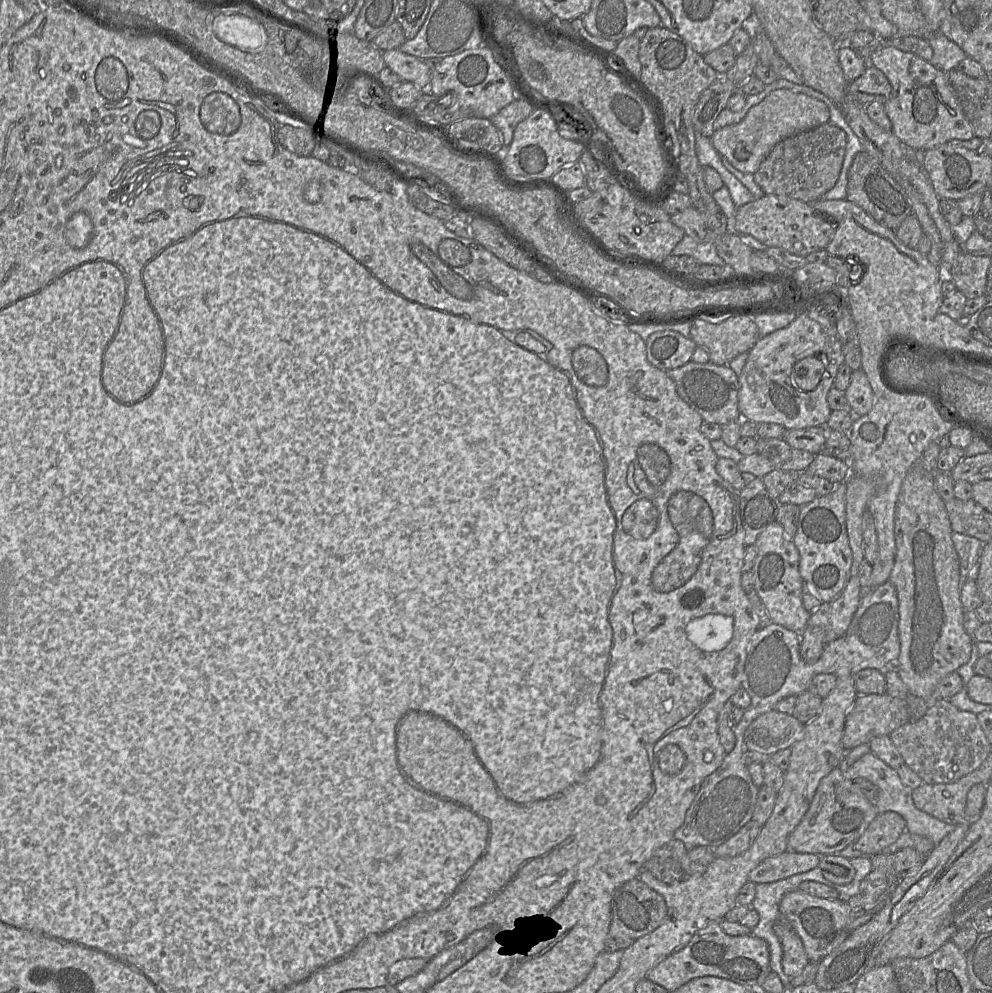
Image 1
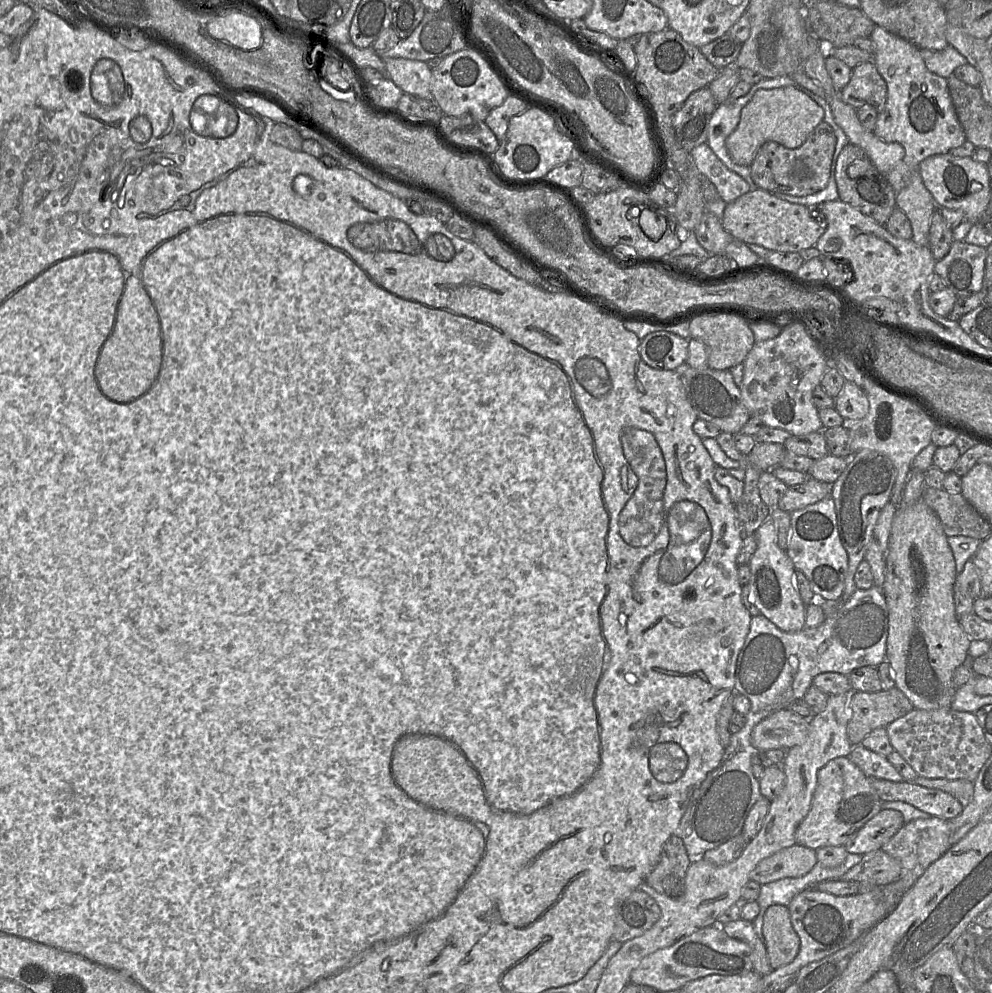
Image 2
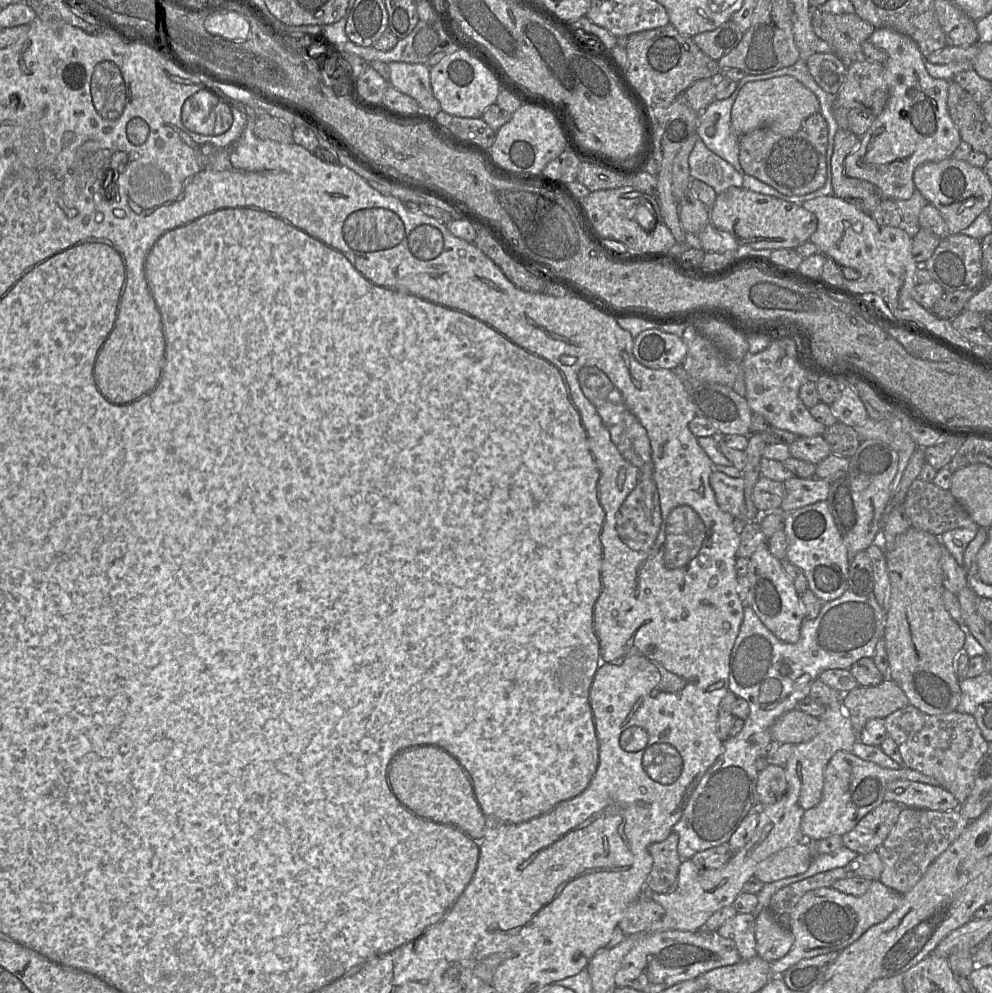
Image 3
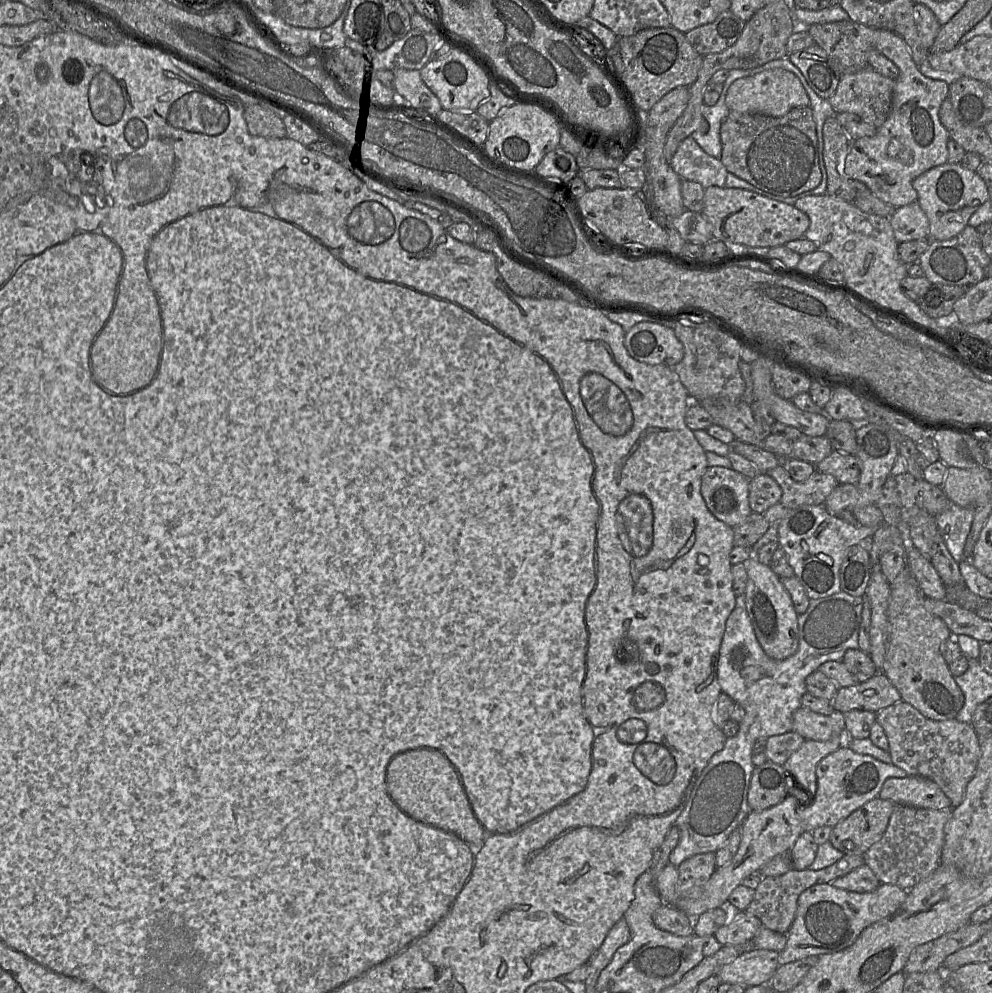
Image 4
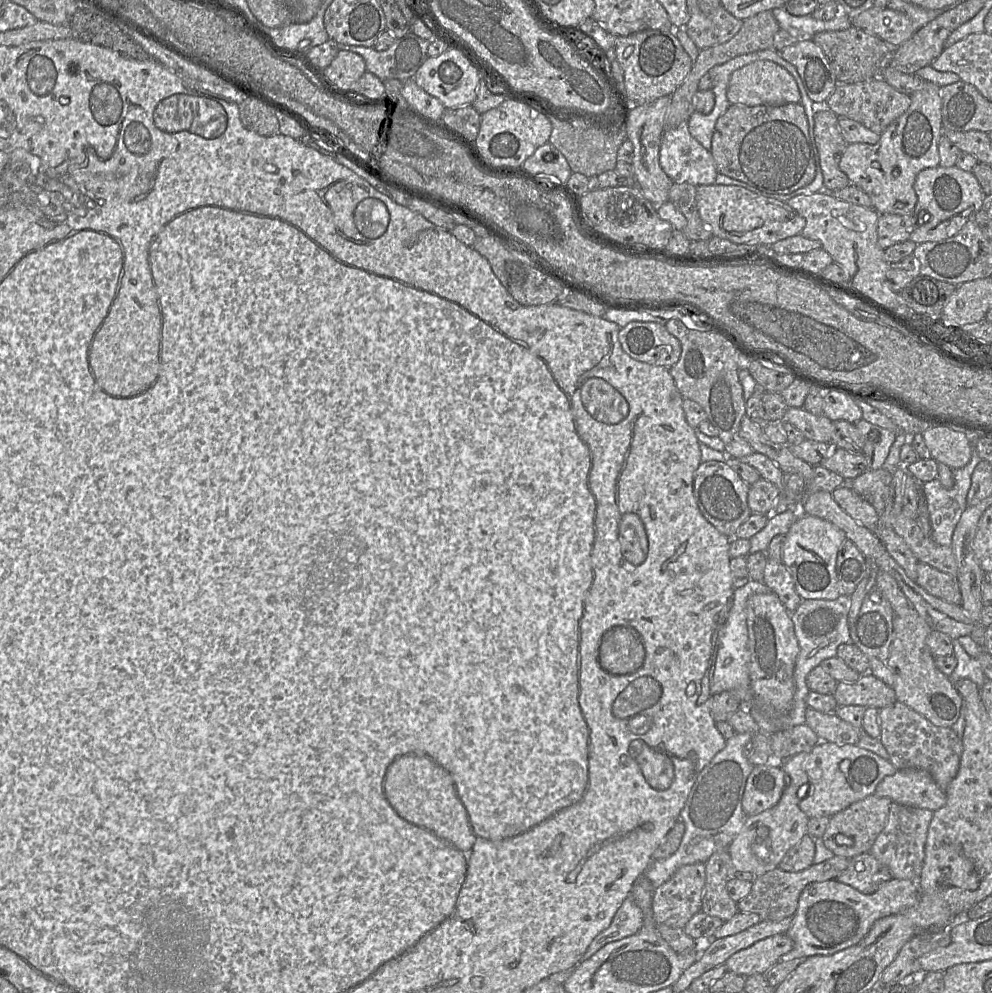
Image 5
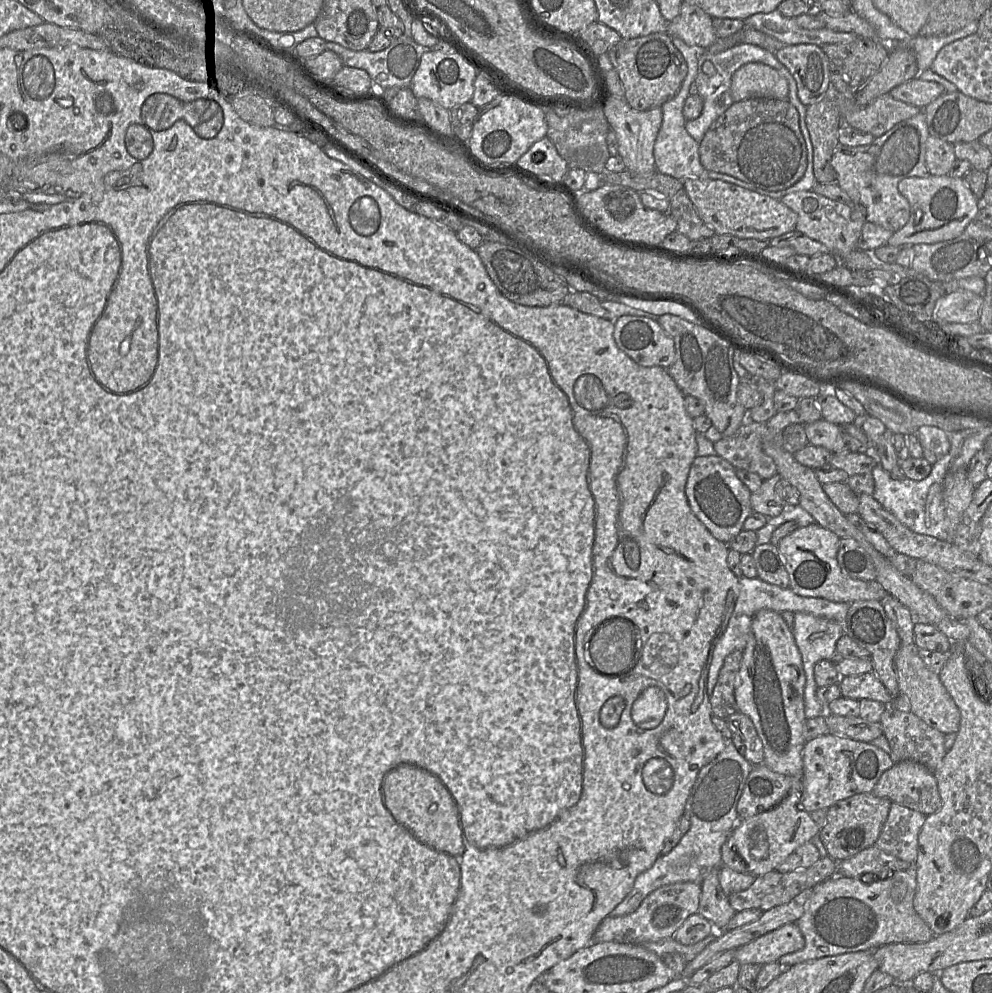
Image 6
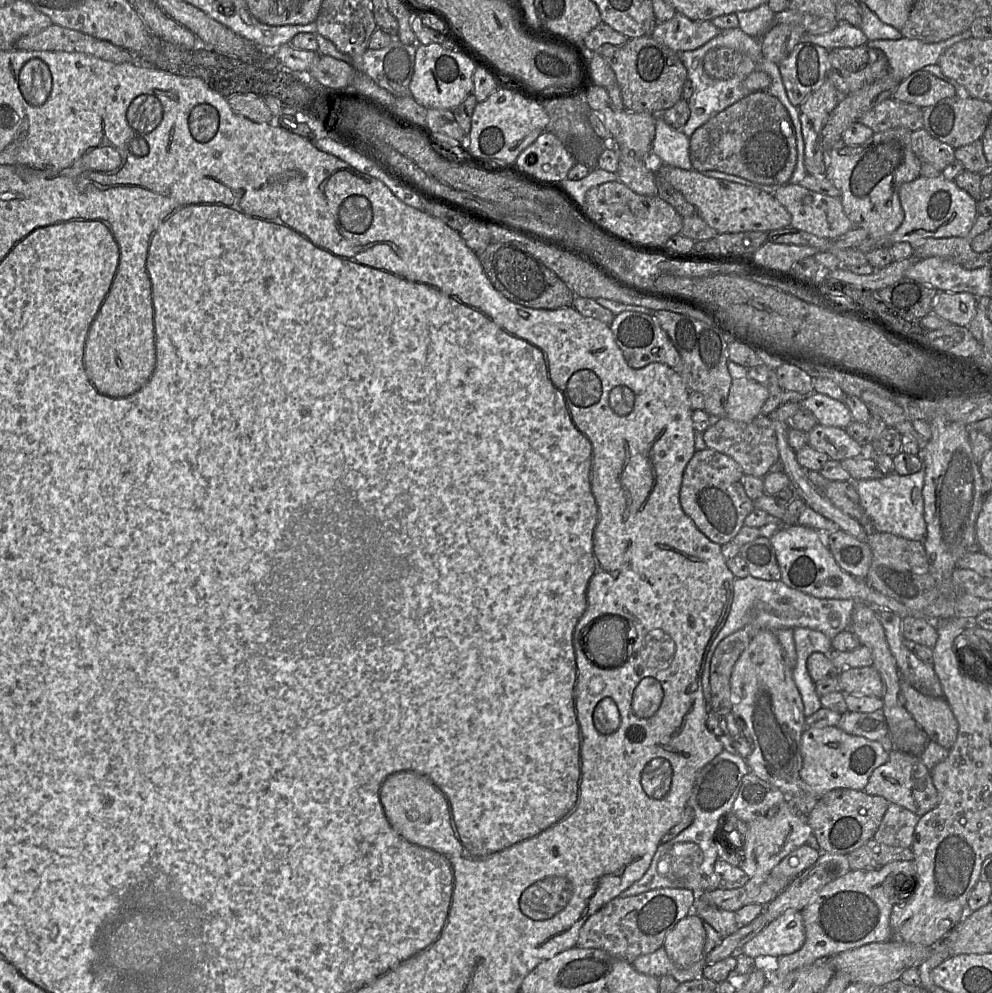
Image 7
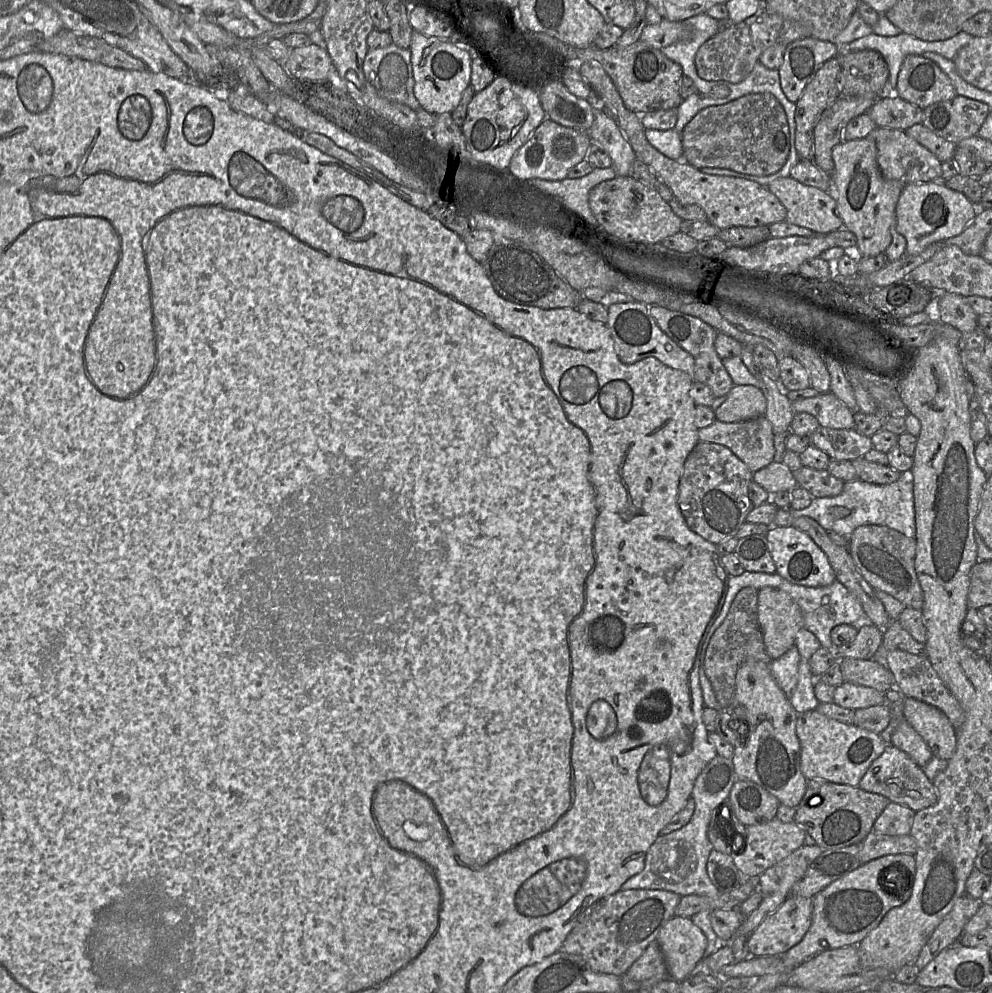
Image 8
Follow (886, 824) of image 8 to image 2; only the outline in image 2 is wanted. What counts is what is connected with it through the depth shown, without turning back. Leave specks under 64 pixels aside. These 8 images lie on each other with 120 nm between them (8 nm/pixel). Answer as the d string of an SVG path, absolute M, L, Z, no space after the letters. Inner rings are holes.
M929 817L904 823L901 829L881 847L881 850L900 862L899 879L906 882L910 889L928 867L945 854L951 846L949 822L937 817Z

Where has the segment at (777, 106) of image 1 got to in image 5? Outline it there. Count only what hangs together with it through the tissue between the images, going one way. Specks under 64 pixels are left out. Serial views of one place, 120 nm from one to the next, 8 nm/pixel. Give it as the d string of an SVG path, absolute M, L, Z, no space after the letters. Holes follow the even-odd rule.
M766 60L754 61L734 71L728 84L727 98L730 104L746 106L801 103L801 94L794 77L780 65Z

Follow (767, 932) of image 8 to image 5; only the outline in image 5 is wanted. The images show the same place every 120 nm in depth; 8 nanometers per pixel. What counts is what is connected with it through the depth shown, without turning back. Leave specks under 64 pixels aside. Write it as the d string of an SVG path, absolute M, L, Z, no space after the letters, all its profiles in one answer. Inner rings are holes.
M776 934L734 953L725 965L727 971L743 977L764 975L792 948L793 941L787 934Z

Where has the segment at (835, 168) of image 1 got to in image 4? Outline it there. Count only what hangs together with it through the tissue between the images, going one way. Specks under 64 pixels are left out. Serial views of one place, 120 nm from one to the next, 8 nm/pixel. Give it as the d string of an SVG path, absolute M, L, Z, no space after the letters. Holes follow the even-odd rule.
M796 107L781 117L730 112L720 128L720 160L729 173L782 197L815 189L822 179L816 123L811 107Z

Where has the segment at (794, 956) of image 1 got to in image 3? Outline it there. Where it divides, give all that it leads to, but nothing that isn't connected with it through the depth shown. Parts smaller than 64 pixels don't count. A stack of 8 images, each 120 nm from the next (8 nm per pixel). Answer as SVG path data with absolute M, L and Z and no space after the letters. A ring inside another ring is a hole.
M768 908L756 917L755 939L757 955L769 963L784 957L794 943L790 928L782 926Z

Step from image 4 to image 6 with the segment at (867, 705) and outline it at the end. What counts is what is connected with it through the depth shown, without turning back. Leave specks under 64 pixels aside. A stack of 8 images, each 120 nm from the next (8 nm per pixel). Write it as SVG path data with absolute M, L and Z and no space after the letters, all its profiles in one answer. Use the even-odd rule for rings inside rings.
M874 672L840 677L838 685L844 698L854 700L869 699L887 706L894 699Z

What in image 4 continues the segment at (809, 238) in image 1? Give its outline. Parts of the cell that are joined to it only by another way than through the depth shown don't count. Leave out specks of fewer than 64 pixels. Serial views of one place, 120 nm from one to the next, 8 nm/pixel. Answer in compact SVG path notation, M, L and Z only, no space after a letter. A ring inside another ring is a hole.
M708 187L702 214L712 227L713 238L728 246L773 248L804 237L809 217L793 205L771 200L755 192L728 187Z

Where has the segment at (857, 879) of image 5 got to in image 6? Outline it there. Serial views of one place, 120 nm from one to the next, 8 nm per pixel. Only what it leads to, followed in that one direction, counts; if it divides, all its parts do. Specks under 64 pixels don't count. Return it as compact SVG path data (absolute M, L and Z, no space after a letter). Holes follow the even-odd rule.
M868 847L856 855L838 863L836 876L844 876L861 880L866 873L886 874L887 877L896 870L911 870L912 865L879 848Z

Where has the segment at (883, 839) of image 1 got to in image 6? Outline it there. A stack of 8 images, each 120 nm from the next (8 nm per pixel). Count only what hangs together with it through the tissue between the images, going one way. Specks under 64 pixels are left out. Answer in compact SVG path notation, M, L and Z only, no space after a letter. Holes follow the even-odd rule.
M862 793L838 801L826 810L826 822L818 836L828 857L836 862L850 858L875 844L888 817L891 801L871 793Z

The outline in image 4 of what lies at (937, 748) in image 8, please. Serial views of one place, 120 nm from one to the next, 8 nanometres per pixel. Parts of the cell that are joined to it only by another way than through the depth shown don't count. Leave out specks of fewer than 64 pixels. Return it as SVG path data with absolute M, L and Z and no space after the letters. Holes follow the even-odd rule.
M906 566L890 583L888 605L888 644L882 673L898 690L902 701L909 703L924 717L943 721L954 719L964 704L964 695L949 671L949 665L943 657L943 644L952 636L945 622L931 614L924 606L926 596L921 591L910 569Z

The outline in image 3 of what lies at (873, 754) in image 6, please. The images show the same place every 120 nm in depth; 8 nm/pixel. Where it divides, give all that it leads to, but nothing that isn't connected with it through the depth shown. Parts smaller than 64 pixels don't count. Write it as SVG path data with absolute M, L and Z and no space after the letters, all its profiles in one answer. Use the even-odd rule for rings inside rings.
M837 751L825 767L820 802L806 810L801 818L800 828L804 840L817 841L848 833L865 815L884 802L886 785L894 780L909 780L940 786L936 779L910 768L883 768L873 762L860 759L852 752Z

